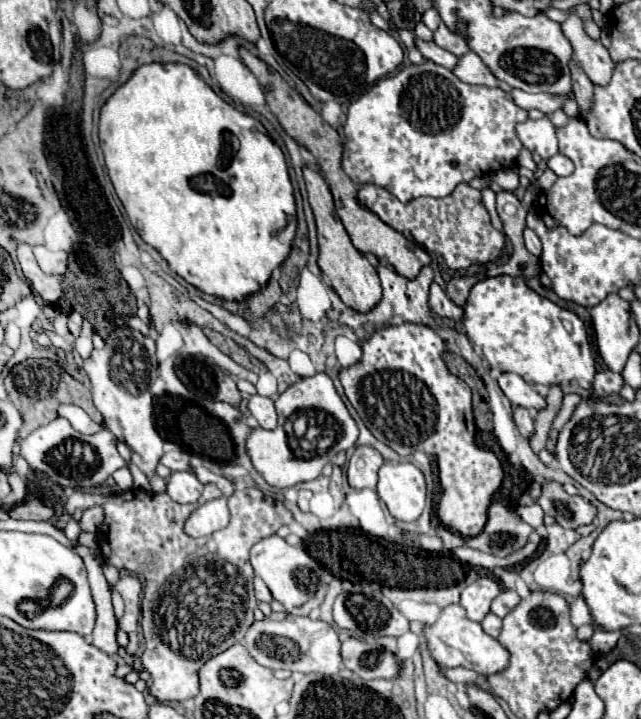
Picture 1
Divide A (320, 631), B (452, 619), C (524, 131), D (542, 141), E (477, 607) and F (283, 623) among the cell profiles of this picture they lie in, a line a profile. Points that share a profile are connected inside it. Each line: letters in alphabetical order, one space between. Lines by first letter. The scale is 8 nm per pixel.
A F
B
C D
E

